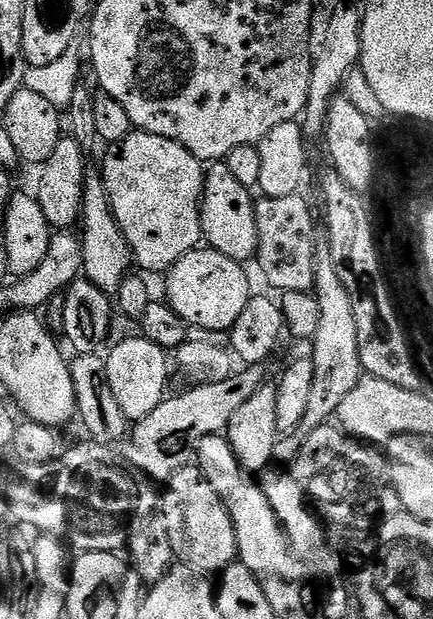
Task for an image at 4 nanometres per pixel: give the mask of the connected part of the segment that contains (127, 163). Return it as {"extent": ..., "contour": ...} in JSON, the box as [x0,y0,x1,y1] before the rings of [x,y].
{"extent":[100,130,206,273],"contour":[[[135,130],[128,137],[124,137],[119,143],[113,144],[109,148],[110,151],[106,155],[106,160],[100,164],[102,173],[102,183],[106,187],[106,196],[110,199],[110,208],[116,217],[116,221],[120,225],[120,229],[124,233],[124,237],[130,246],[130,254],[133,262],[138,263],[143,267],[141,270],[146,271],[162,271],[161,273],[169,272],[176,261],[180,261],[180,257],[184,257],[189,251],[193,251],[195,247],[203,242],[202,238],[202,186],[206,180],[206,172],[204,170],[203,160],[194,156],[188,149],[184,149],[184,145],[180,145],[176,141],[172,141],[168,137],[160,137],[153,135],[147,131]]]}

